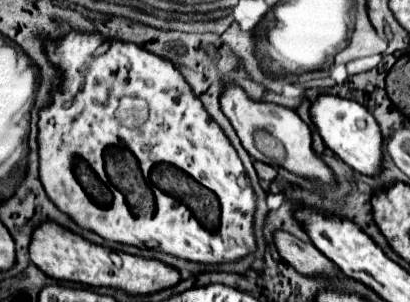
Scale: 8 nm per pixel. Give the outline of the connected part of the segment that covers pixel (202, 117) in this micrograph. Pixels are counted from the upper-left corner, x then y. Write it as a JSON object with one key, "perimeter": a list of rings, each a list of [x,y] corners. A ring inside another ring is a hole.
{"perimeter":[[[95,33],[69,35],[65,43],[49,43],[47,47],[51,63],[63,73],[61,87],[51,93],[53,105],[39,113],[39,173],[49,199],[79,227],[97,233],[105,241],[135,245],[139,249],[155,249],[203,265],[233,263],[249,253],[255,253],[257,241],[253,217],[257,197],[251,181],[241,181],[241,177],[245,177],[245,167],[221,127],[209,117],[205,107],[201,107],[201,101],[193,95],[193,91],[185,87],[185,79],[177,75],[173,63],[165,63],[165,59],[149,55],[149,51],[133,47],[133,43],[111,43],[111,53],[95,55],[99,45],[101,37]],[[125,95],[135,95],[149,103],[149,117],[137,129],[127,129],[115,119],[119,99]],[[107,147],[129,149],[137,157],[145,179],[149,179],[149,173],[157,163],[175,165],[195,177],[195,181],[219,197],[219,229],[215,233],[203,229],[187,205],[177,203],[173,195],[163,193],[159,187],[153,187],[157,201],[155,215],[143,221],[135,219],[125,203],[125,197],[109,183],[105,173],[103,151]],[[75,159],[83,159],[111,189],[111,207],[97,205],[83,191],[73,173]]]}

